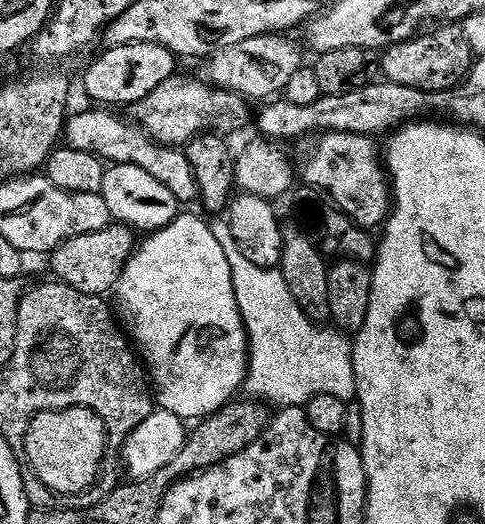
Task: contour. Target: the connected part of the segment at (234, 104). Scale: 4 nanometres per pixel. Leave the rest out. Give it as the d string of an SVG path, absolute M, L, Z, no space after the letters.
M175 75L167 79L147 99L132 106L131 113L136 124L140 125L154 141L161 145L184 147L199 133L214 132L218 135L230 135L237 133L245 124L250 124L250 102L238 93L230 93L224 89L216 88L209 84L208 80L188 81L182 75Z

